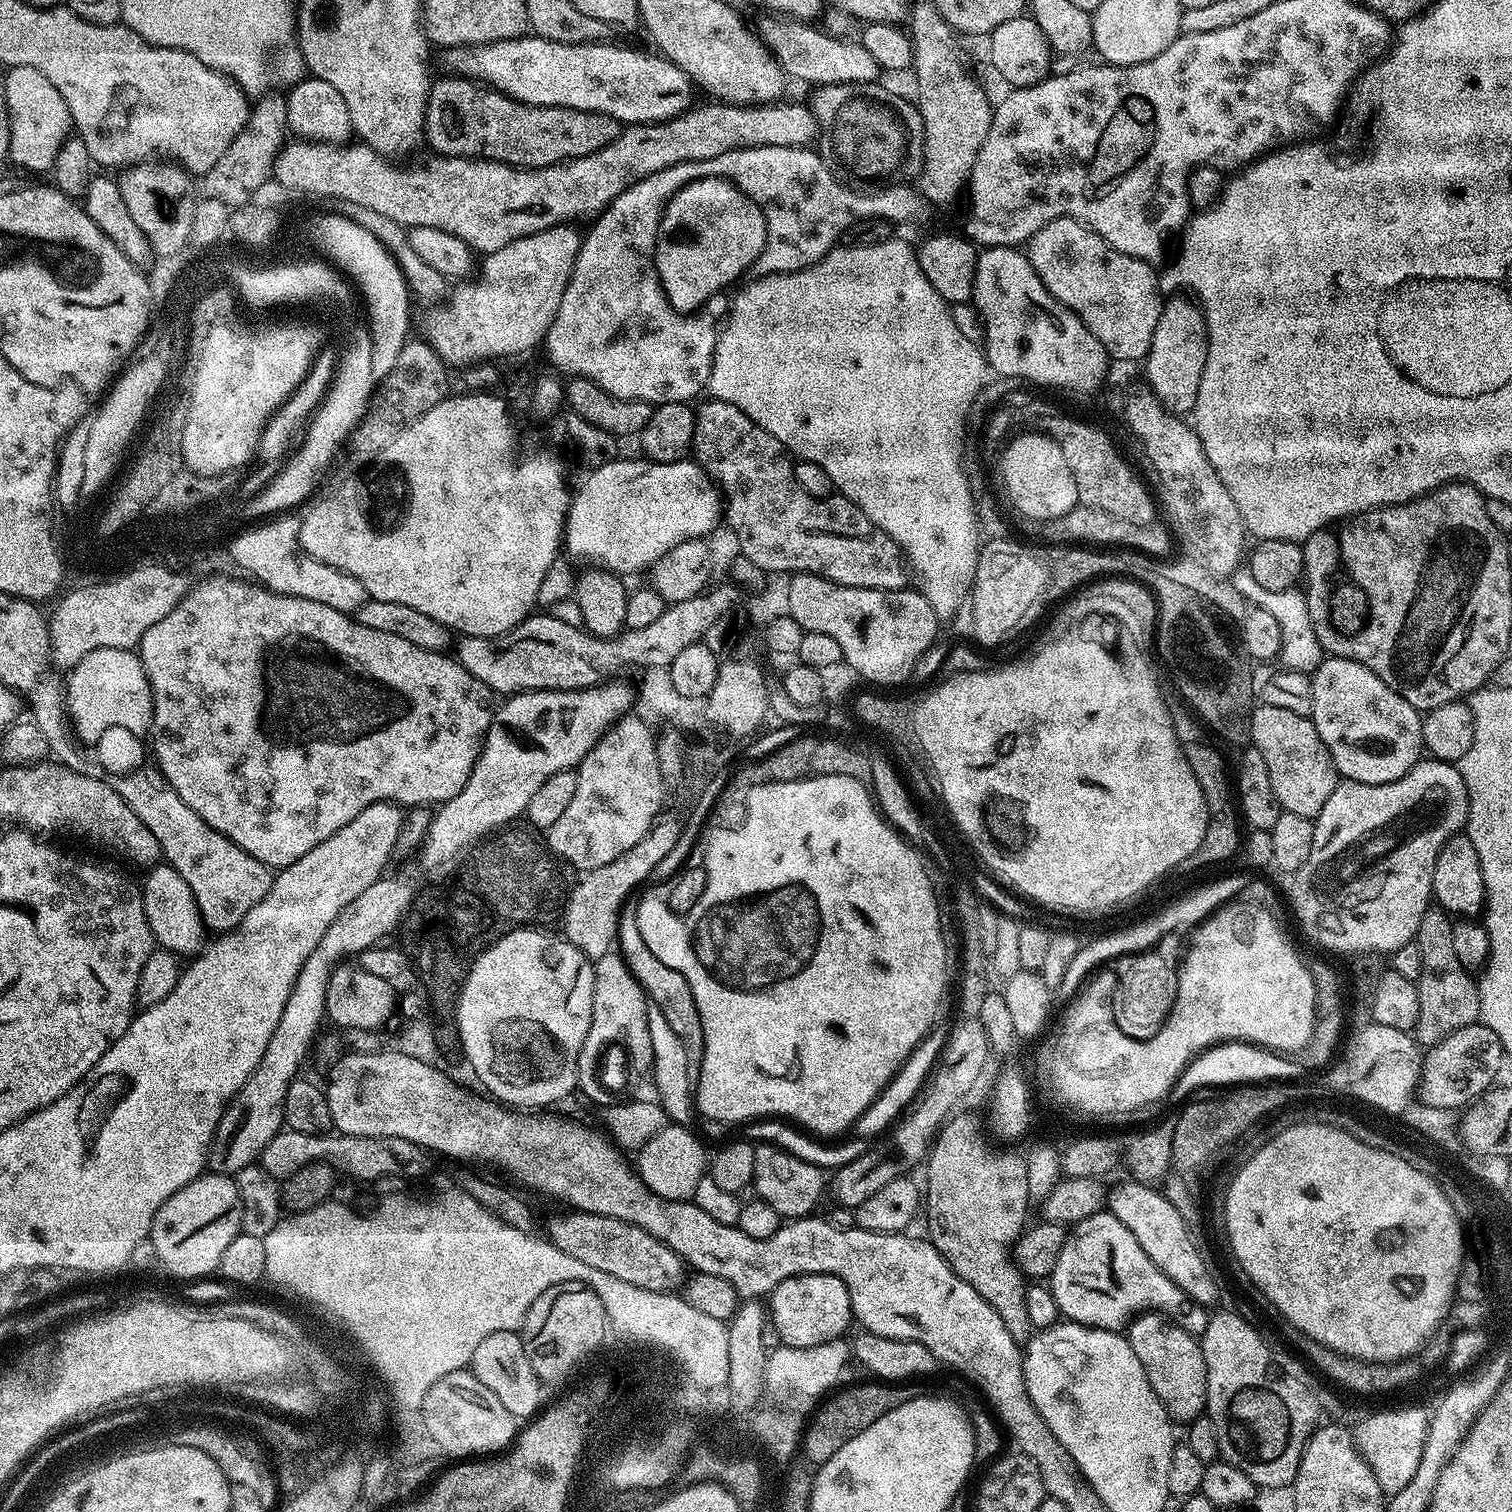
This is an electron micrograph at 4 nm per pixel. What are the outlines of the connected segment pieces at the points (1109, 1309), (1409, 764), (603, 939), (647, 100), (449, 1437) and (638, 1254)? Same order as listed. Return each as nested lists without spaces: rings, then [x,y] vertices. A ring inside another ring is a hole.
[[[1107,1210],[1095,1212],[1090,1218],[1078,1222],[1067,1233],[1062,1250],[1058,1254],[1058,1262],[1050,1277],[1050,1287],[1054,1298],[1060,1307],[1061,1317],[1074,1324],[1085,1324],[1087,1328],[1105,1328],[1107,1332],[1120,1332],[1133,1319],[1133,1316],[1143,1310],[1159,1310],[1165,1316],[1176,1321],[1186,1331],[1197,1338],[1203,1336],[1209,1309],[1203,1304],[1194,1302],[1170,1277],[1157,1266],[1152,1259],[1138,1246],[1138,1238],[1118,1222],[1118,1218]]]
[[[1341,656],[1324,658],[1311,673],[1312,715],[1337,773],[1345,780],[1363,784],[1385,784],[1402,778],[1422,758],[1422,716],[1378,674]]]
[[[665,815],[657,819],[652,829],[626,854],[614,858],[614,862],[606,862],[606,866],[598,866],[594,871],[581,875],[580,881],[569,891],[568,902],[562,917],[563,935],[583,956],[591,961],[602,958],[613,951],[620,930],[620,914],[625,900],[633,895],[632,891],[645,879],[651,877],[652,871],[662,858],[674,849],[681,831],[681,821]]]
[[[525,34],[516,40],[499,40],[493,44],[470,44],[463,48],[455,49],[456,56],[455,71],[459,75],[466,76],[478,82],[483,82],[487,87],[511,96],[514,100],[520,100],[524,104],[537,104],[543,108],[573,108],[574,110],[582,110],[583,112],[597,112],[603,116],[610,117],[624,126],[633,124],[662,124],[675,119],[676,116],[682,116],[685,112],[693,107],[692,90],[694,91],[694,83],[690,77],[685,74],[678,66],[674,66],[674,62],[670,62],[665,56],[657,54],[655,51],[643,52],[640,48],[623,48],[620,44],[612,44],[613,42],[585,42],[583,44],[563,44],[562,42],[554,42],[547,40],[535,34]]]
[[[461,1370],[446,1374],[446,1378],[440,1378],[425,1396],[425,1400],[433,1408],[428,1410],[429,1428],[436,1435],[436,1440],[447,1448],[449,1452],[464,1452],[468,1458],[488,1458],[493,1454],[500,1454],[505,1451],[516,1440],[518,1435],[518,1421],[506,1406],[502,1406],[499,1400],[491,1390],[486,1390],[482,1382],[471,1370]]]
[[[577,1211],[570,1214],[570,1216],[556,1216],[548,1224],[549,1239],[556,1244],[558,1250],[573,1255],[579,1261],[586,1262],[587,1265],[594,1266],[595,1269],[602,1270],[603,1273],[610,1274],[615,1278],[620,1278],[623,1282],[640,1287],[642,1290],[675,1293],[678,1289],[676,1287],[680,1283],[681,1285],[685,1283],[686,1265],[684,1261],[681,1260],[678,1253],[670,1250],[670,1246],[666,1246],[661,1240],[654,1238],[654,1234],[648,1234],[646,1230],[622,1222],[618,1218],[606,1218],[598,1214]]]

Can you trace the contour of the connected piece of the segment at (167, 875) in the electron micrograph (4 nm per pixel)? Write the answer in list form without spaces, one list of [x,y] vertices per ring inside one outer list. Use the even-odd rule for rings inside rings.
[[[167,862],[157,863],[155,866],[149,867],[147,872],[148,877],[142,880],[142,891],[144,909],[146,918],[150,922],[153,941],[159,947],[175,952],[181,958],[188,958],[199,953],[206,944],[206,939],[204,940],[206,929],[202,914],[198,910],[198,902],[190,890],[190,886],[186,886],[182,874],[178,874],[178,870],[171,868]]]

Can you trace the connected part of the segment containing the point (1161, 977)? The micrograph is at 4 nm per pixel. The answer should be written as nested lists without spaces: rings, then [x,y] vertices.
[[[1164,937],[1149,950],[1125,954],[1111,963],[1111,971],[1116,976],[1115,990],[1112,992],[1112,1013],[1115,1024],[1132,1040],[1150,1039],[1173,1010],[1184,948],[1184,942],[1178,938]]]

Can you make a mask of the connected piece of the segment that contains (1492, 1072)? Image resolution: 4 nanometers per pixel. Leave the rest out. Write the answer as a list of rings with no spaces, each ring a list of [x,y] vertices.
[[[1483,1022],[1454,1030],[1454,1034],[1427,1049],[1422,1060],[1422,1091],[1432,1104],[1439,1104],[1443,1110],[1463,1109],[1479,1100],[1489,1088],[1497,1083],[1496,1075],[1504,1064],[1506,1053],[1498,1034]]]

